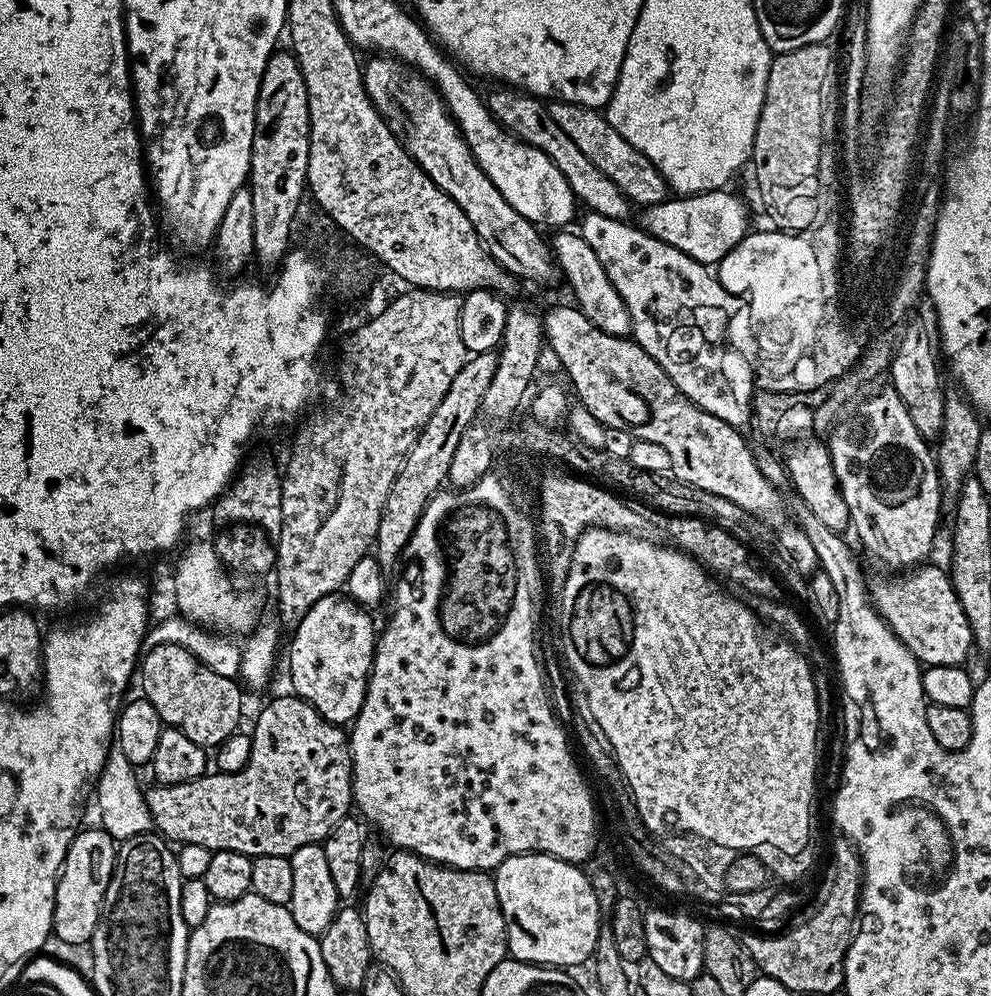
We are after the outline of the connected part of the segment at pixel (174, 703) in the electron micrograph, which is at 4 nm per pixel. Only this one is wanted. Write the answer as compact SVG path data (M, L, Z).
M162 644L145 651L138 664L138 684L139 680L141 686L144 687L143 699L151 702L154 710L158 710L165 725L182 730L182 734L186 734L190 742L200 744L206 750L215 749L241 727L239 688L241 685L235 679L214 674L213 670L210 670L193 653L183 649L182 646Z

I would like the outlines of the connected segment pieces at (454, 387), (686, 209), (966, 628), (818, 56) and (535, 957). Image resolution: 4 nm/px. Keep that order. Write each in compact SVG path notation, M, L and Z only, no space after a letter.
M496 350L469 355L462 370L454 374L454 382L450 382L446 398L438 402L438 410L430 414L430 422L426 422L426 426L420 431L420 437L414 442L400 472L394 478L394 486L390 486L390 494L386 494L374 541L374 555L381 565L397 563L398 557L408 545L409 538L414 534L416 523L424 513L425 506L445 487L454 450L458 450L458 442L462 442L462 434L482 402L482 394L486 394L487 388L490 387L490 378L494 378L499 361L500 353Z
M732 190L667 198L660 204L645 207L640 212L642 214L640 220L638 219L638 226L652 237L682 250L700 264L717 265L722 257L747 236L750 228L747 206L734 193L728 191Z
M924 564L903 573L891 584L880 578L869 583L869 596L876 611L891 626L892 632L915 655L921 665L963 665L975 640L970 624L958 602L949 573L938 566Z
M827 43L802 46L798 50L773 55L770 74L766 82L764 105L754 134L754 146L750 157L751 167L756 167L756 184L760 187L760 200L782 232L804 234L816 224L817 201L820 186L816 175L819 172L819 155L822 154L822 80L830 70L832 52Z
M527 852L521 856L508 856L506 862L494 869L494 879L508 935L507 955L511 959L565 970L572 970L575 964L587 965L593 959L602 915L591 882L588 881L587 871L583 867L541 852Z

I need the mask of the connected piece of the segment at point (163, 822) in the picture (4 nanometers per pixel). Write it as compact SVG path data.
M295 694L288 696L276 696L256 716L256 729L251 729L252 749L250 750L250 762L240 772L218 772L199 776L197 780L191 780L185 784L161 784L147 789L148 809L152 815L155 831L159 835L172 842L180 844L193 844L194 846L206 846L214 852L237 852L243 856L287 856L291 858L302 846L307 844L320 844L325 836L338 822L342 822L344 816L349 815L353 807L352 799L352 755L348 749L348 736L345 729L339 724L332 724L324 720L307 702Z

